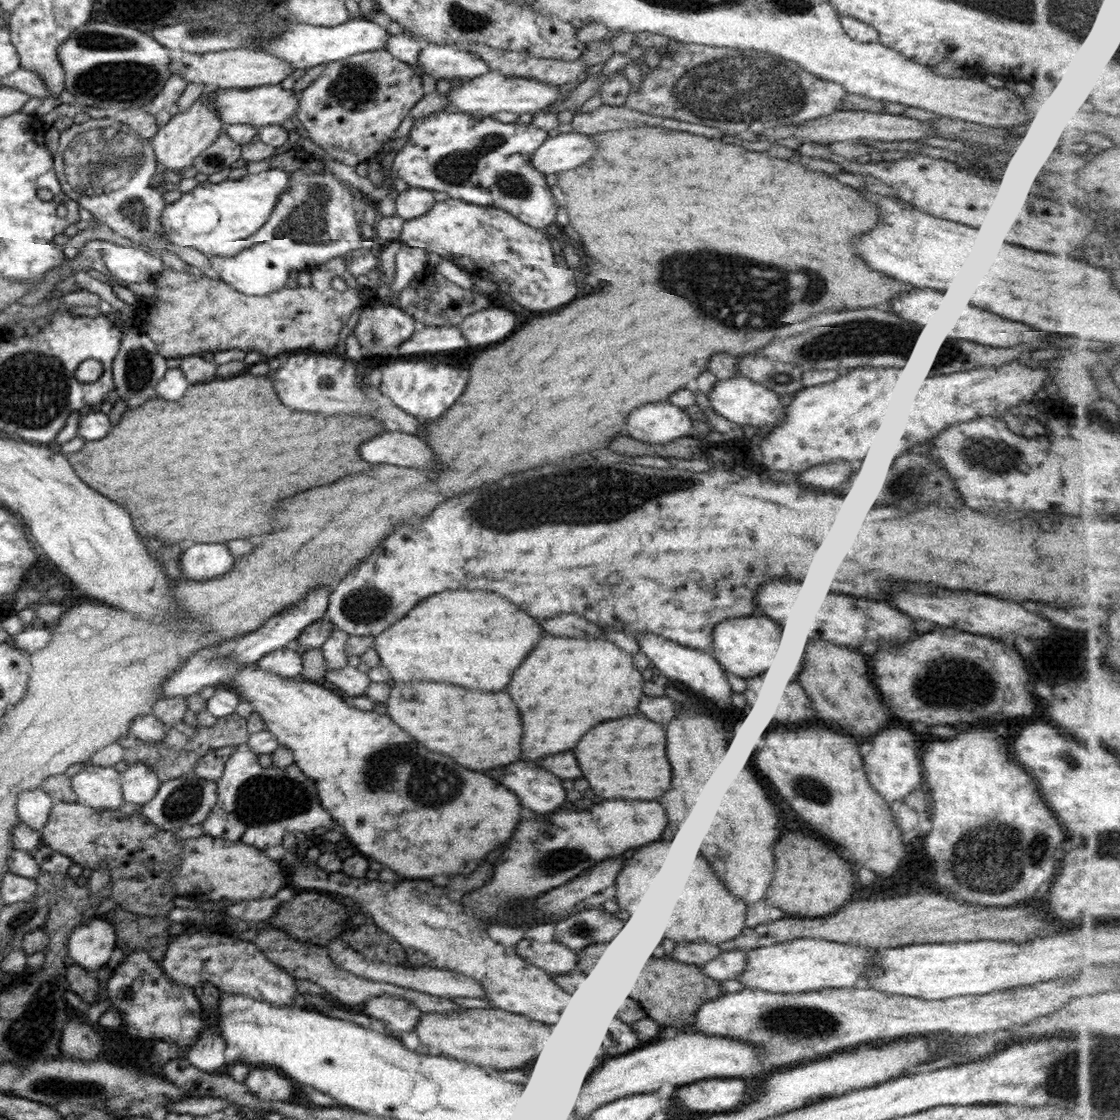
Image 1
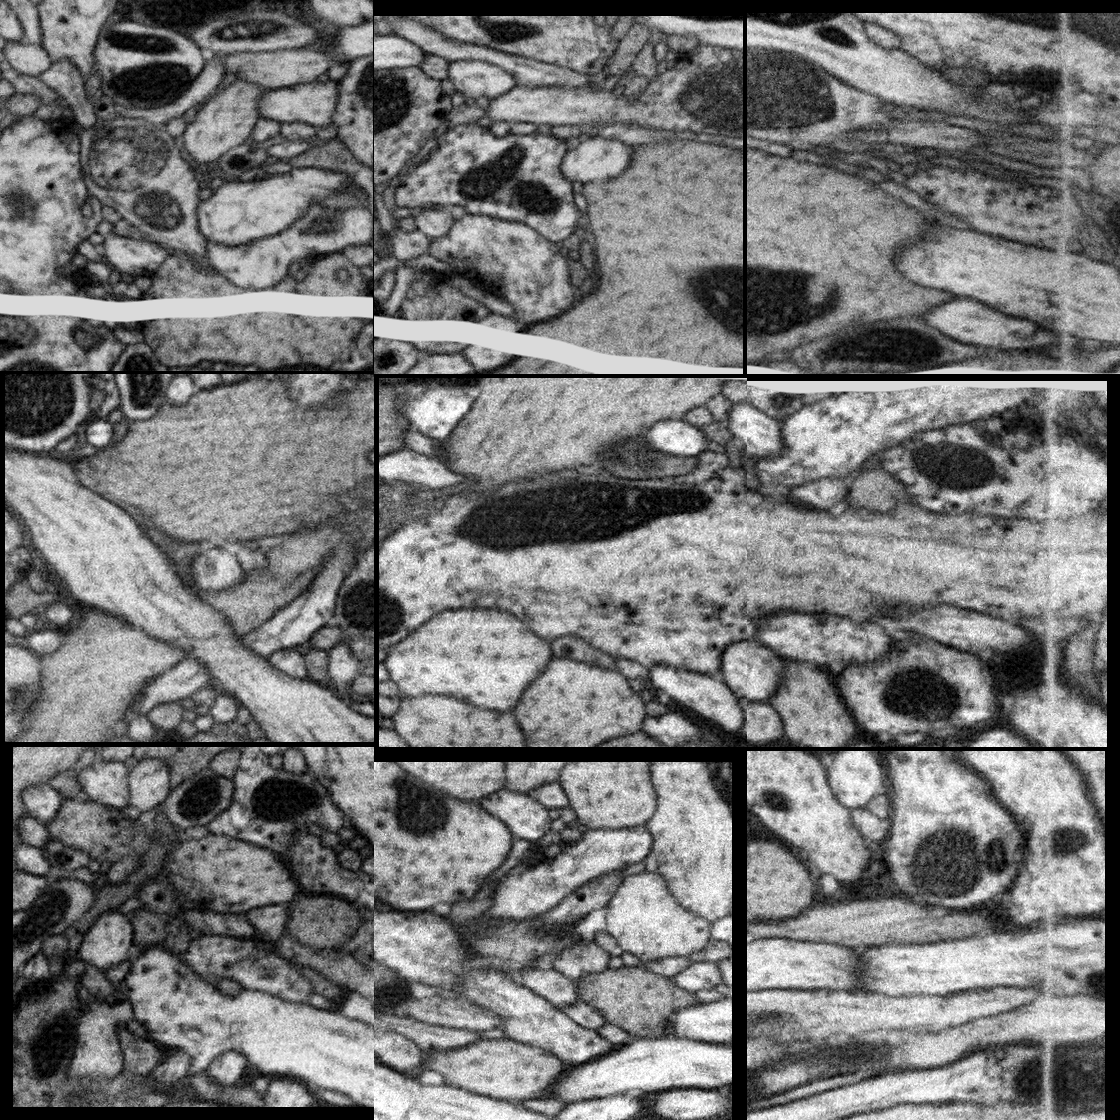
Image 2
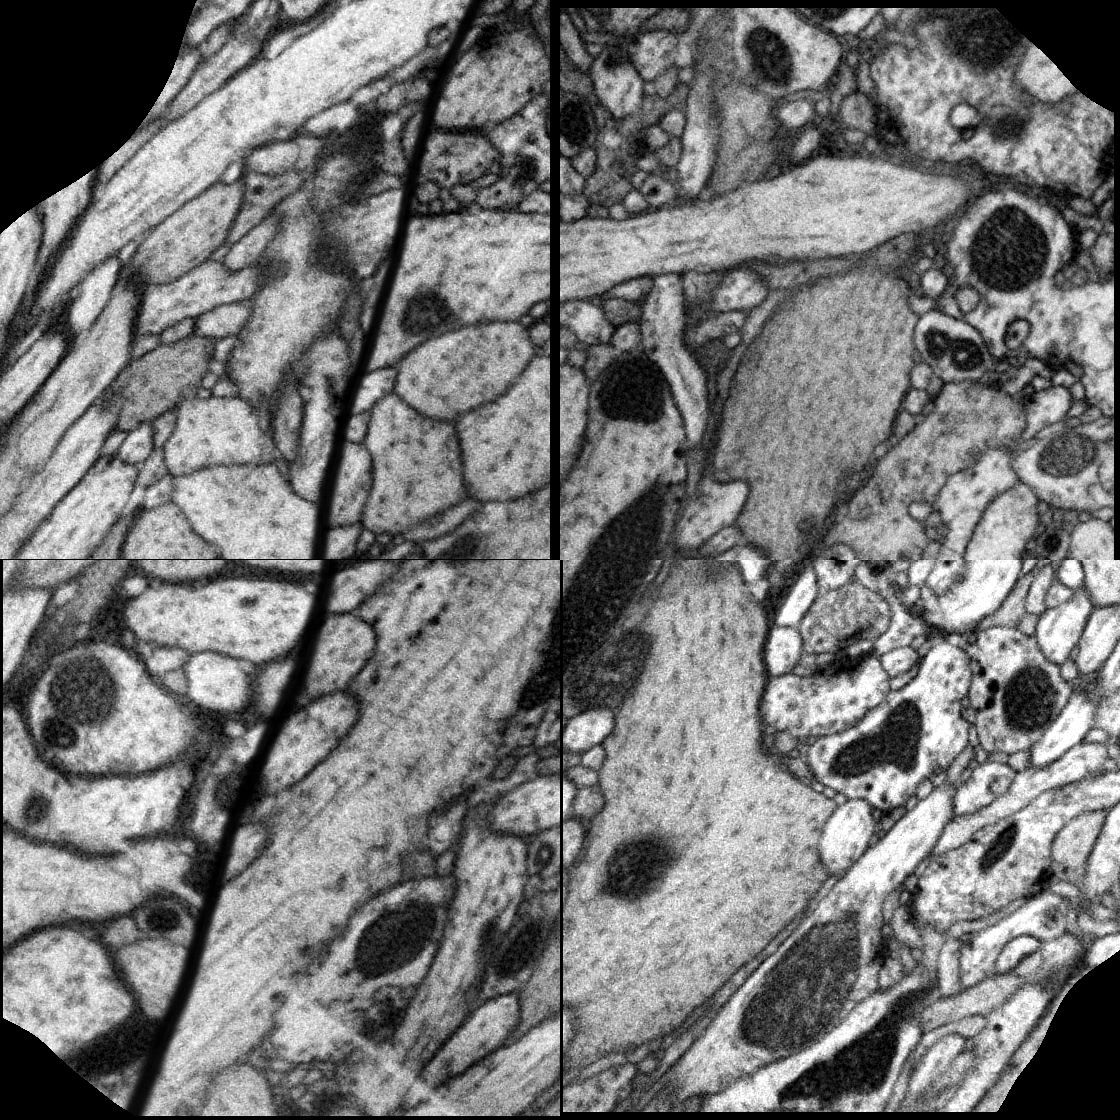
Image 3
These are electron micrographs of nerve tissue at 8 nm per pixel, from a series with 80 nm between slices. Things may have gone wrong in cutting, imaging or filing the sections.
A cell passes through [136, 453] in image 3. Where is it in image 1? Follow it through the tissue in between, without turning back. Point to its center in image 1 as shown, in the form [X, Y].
[728, 965]

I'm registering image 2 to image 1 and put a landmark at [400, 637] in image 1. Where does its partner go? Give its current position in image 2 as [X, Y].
[405, 652]

